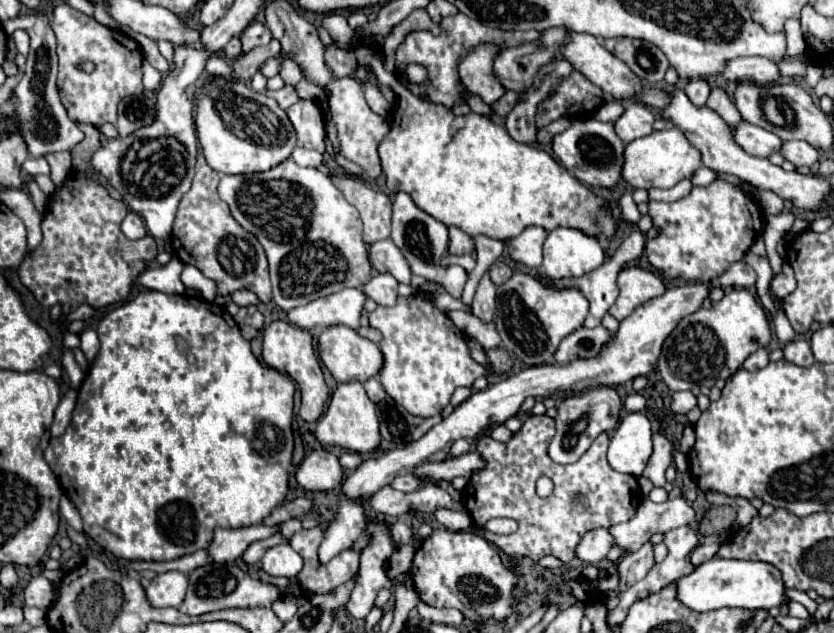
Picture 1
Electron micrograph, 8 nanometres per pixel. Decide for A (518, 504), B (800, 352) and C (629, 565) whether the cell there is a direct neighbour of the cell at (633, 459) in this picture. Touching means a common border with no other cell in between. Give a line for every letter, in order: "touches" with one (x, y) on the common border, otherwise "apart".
A: touches (612, 467)
B: apart
C: apart

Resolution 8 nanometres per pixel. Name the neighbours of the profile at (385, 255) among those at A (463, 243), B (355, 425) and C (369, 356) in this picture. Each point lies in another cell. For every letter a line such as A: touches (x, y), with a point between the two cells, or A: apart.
A: apart
B: apart
C: apart

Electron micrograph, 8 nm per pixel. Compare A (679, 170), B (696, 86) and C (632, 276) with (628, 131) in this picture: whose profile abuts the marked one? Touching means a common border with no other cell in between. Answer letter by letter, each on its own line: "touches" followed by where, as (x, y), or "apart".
A: touches (640, 137)
B: apart
C: apart

